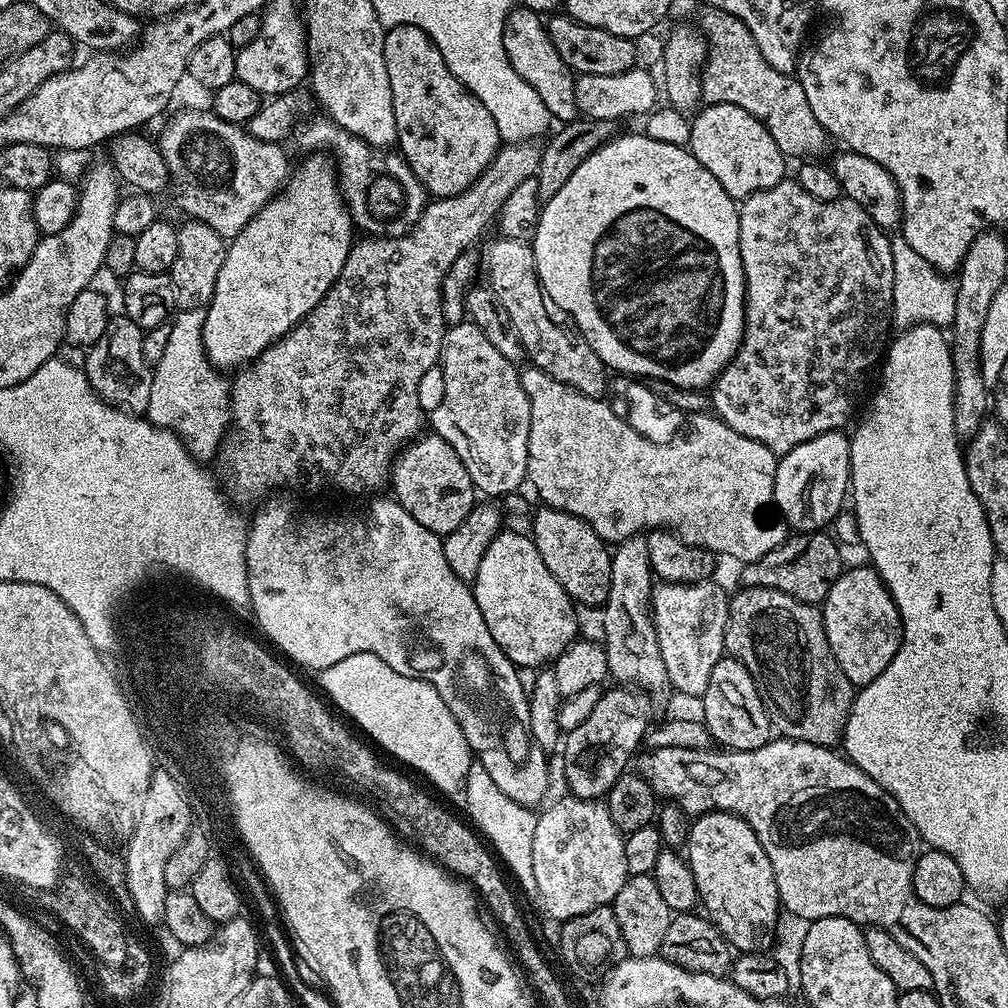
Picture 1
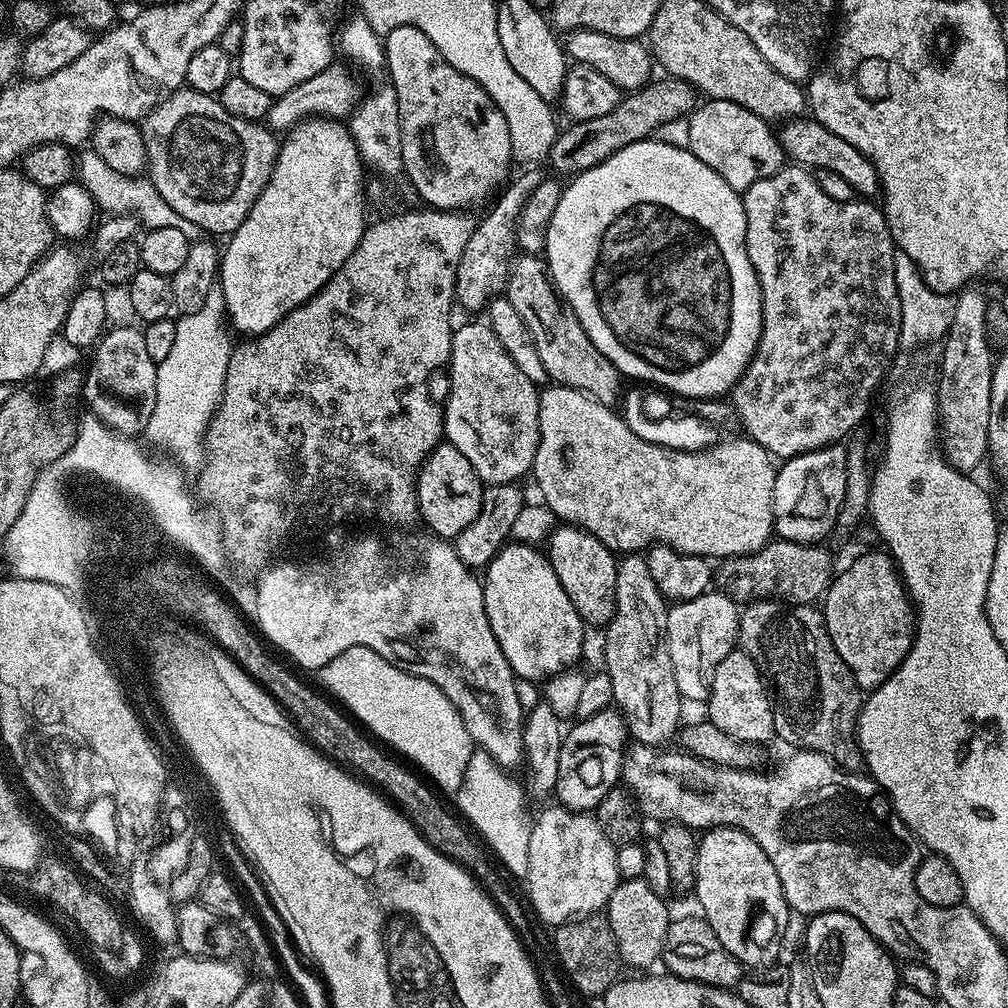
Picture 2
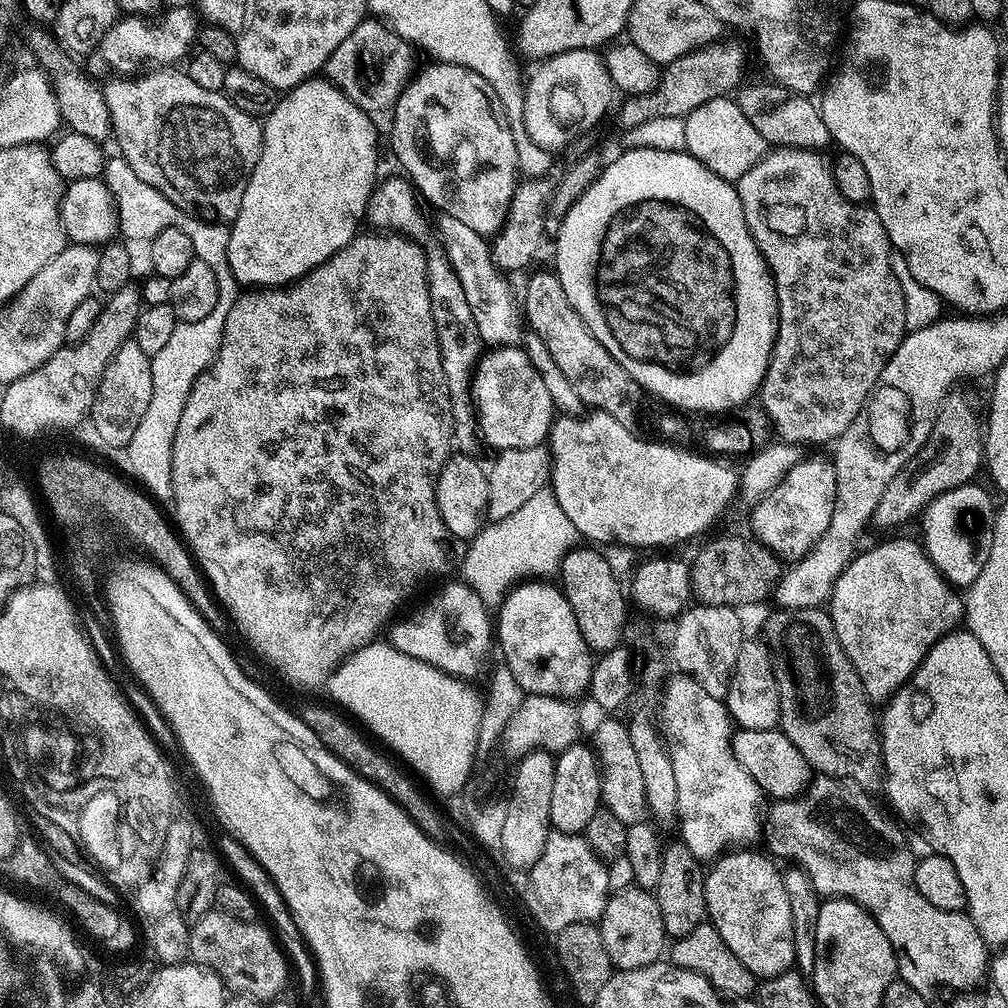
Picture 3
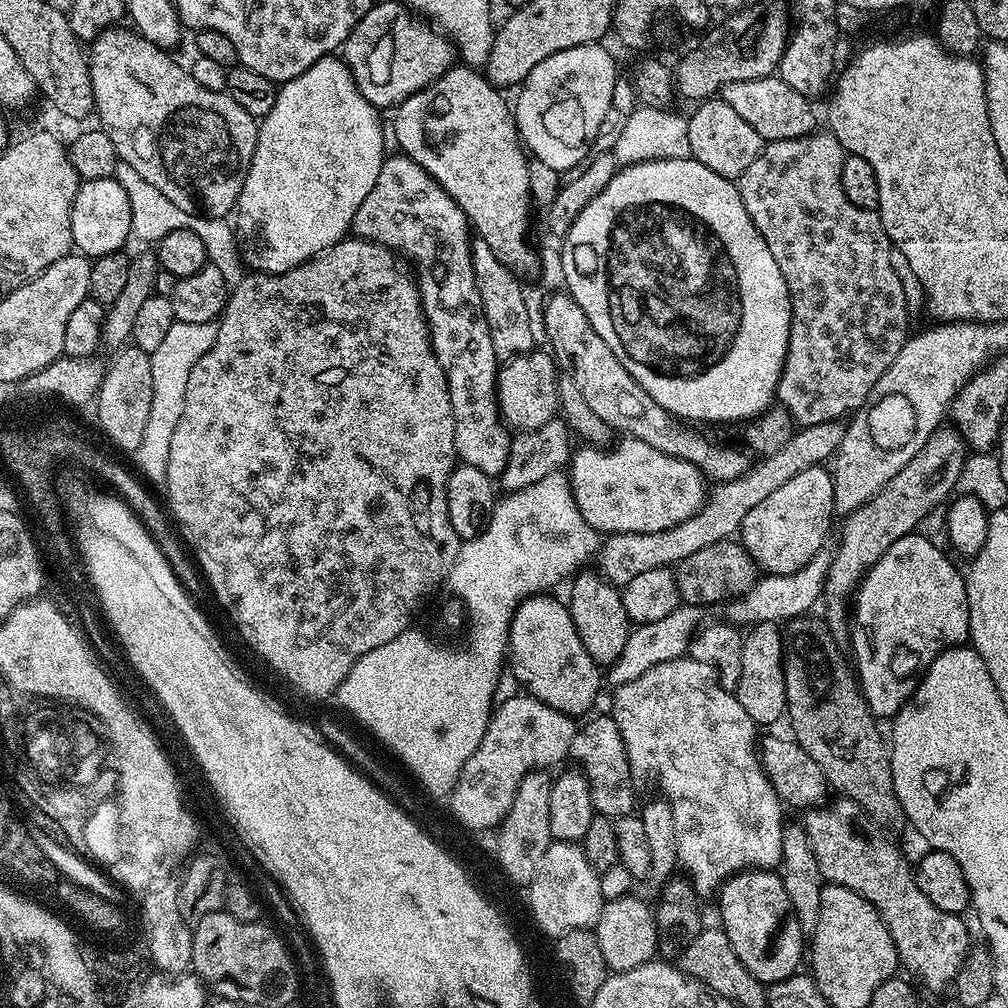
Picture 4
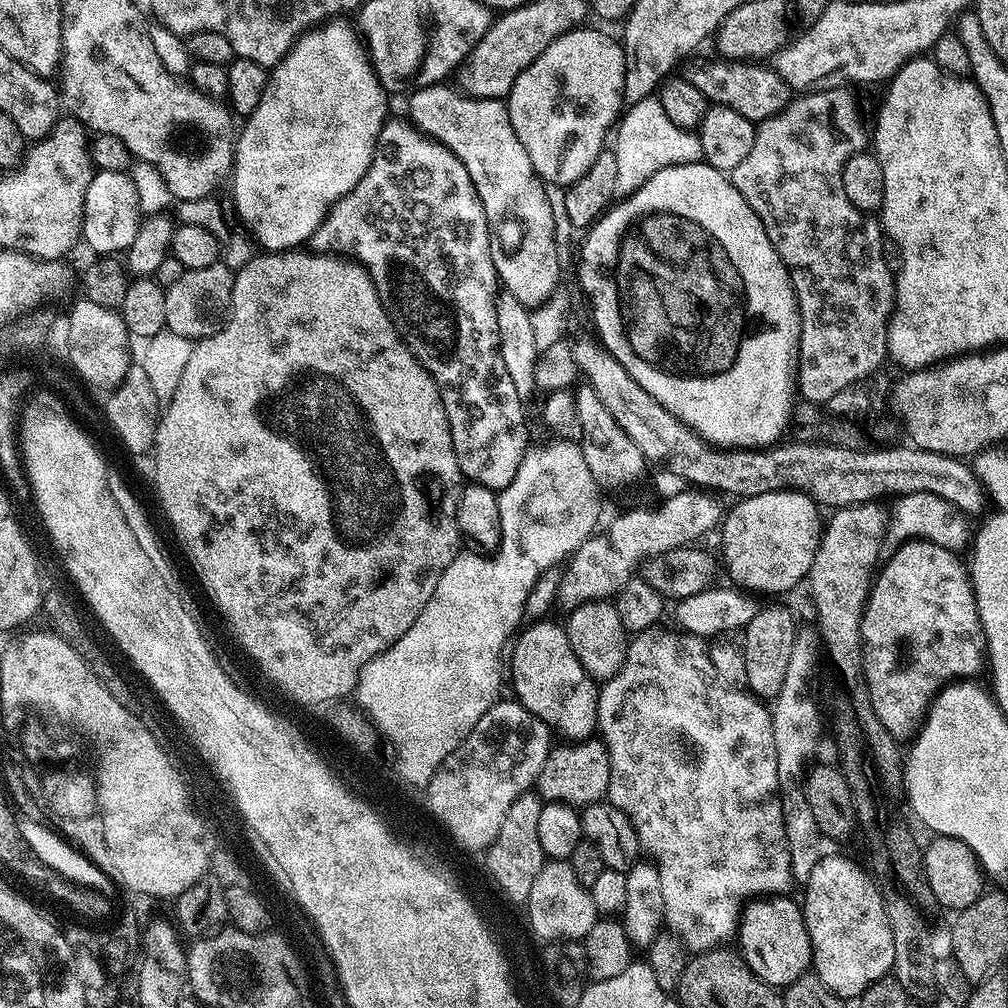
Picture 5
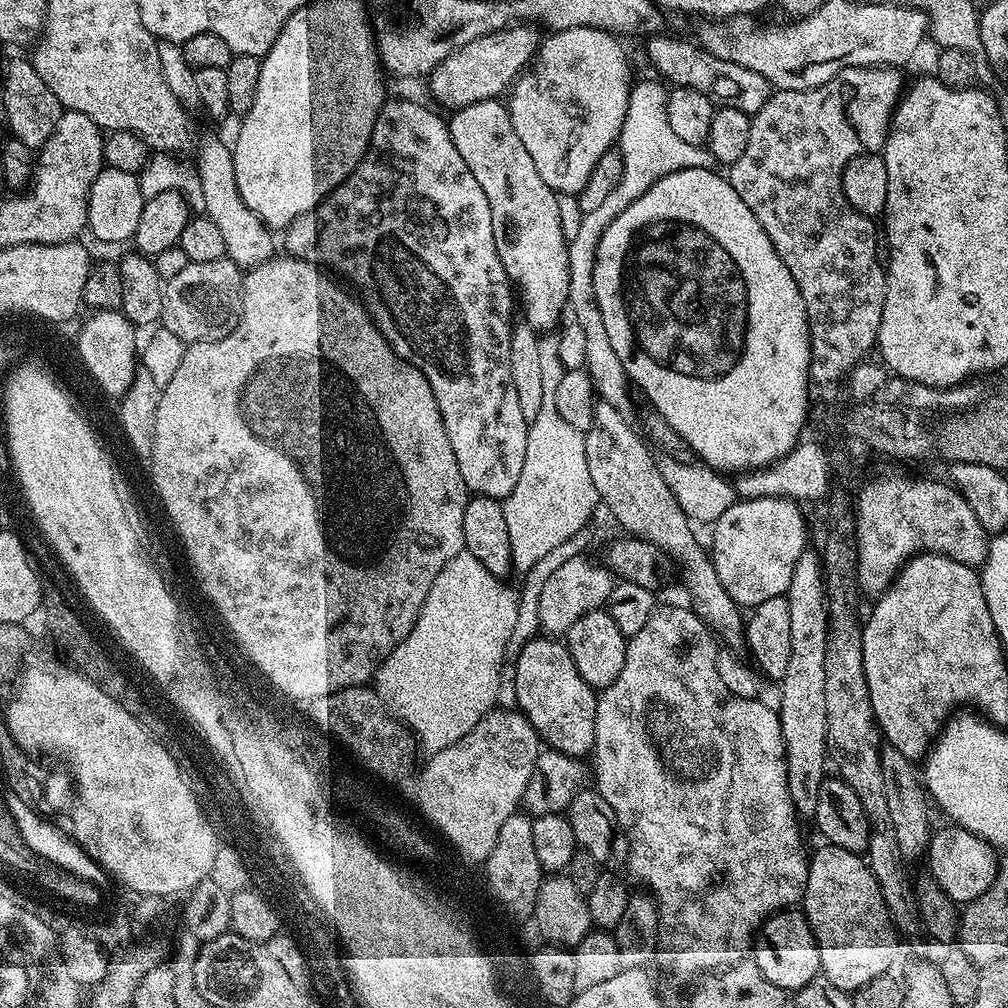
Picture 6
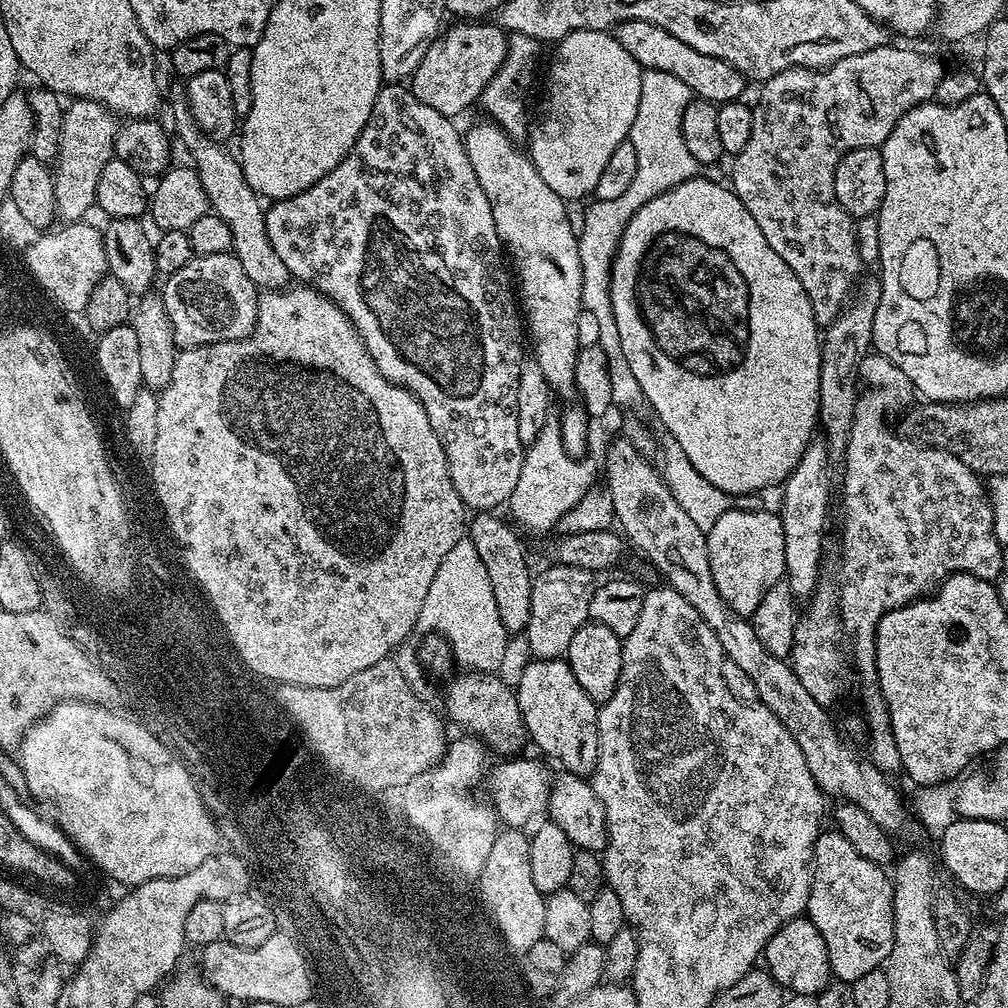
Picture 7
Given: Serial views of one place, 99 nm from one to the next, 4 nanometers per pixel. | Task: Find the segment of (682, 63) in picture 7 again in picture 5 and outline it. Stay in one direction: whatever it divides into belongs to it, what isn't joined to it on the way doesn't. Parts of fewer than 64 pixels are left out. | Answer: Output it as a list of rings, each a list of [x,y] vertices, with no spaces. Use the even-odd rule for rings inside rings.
[[[720,58],[716,60],[714,64],[704,64],[686,76],[690,83],[702,90],[709,105],[721,104],[730,110],[738,110],[742,118],[761,122],[779,115],[793,99],[793,89],[788,87],[775,67],[765,66],[760,62],[731,62]]]

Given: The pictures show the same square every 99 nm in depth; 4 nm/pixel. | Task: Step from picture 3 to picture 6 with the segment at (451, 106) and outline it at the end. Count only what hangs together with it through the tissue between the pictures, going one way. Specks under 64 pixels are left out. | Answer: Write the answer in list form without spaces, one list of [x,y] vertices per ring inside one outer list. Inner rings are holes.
[[[499,99],[483,100],[465,108],[457,108],[447,117],[446,123],[454,146],[458,146],[458,154],[462,154],[462,162],[470,166],[470,174],[478,178],[478,186],[482,186],[486,202],[490,202],[494,246],[498,246],[498,258],[502,258],[508,279],[518,289],[519,303],[520,300],[524,303],[523,319],[535,330],[555,329],[561,323],[560,315],[563,312],[565,314],[569,307],[570,290],[569,242],[563,238],[556,191],[546,186],[546,182],[542,182],[542,174],[534,170],[534,161],[530,159],[526,146],[522,146],[522,141],[518,139],[508,109]]]

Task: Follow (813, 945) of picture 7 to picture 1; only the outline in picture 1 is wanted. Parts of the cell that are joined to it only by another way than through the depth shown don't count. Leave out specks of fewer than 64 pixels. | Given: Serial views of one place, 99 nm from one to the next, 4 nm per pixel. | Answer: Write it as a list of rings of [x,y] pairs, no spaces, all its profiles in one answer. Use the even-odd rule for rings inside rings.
[[[703,812],[691,821],[686,845],[686,859],[694,874],[696,894],[699,903],[704,904],[703,911],[724,939],[737,953],[763,953],[772,944],[772,935],[776,932],[776,923],[782,917],[782,905],[778,886],[774,882],[774,870],[758,834],[742,818],[729,812]]]

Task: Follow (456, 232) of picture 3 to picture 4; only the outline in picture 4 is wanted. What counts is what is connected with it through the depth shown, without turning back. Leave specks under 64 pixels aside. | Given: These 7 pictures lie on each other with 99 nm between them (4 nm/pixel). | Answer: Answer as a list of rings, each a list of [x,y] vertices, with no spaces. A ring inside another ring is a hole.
[[[477,237],[472,240],[472,269],[475,284],[478,286],[480,305],[490,330],[491,341],[497,359],[509,360],[515,355],[524,355],[535,347],[535,341],[530,329],[528,317],[528,298],[517,280],[517,273],[495,257],[484,239]]]

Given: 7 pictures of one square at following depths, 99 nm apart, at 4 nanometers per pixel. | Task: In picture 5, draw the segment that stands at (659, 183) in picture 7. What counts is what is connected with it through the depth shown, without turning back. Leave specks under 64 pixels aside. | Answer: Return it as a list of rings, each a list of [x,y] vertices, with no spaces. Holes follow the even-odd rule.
[[[655,95],[642,98],[642,102],[627,105],[614,128],[614,151],[618,158],[617,193],[621,197],[628,196],[638,190],[658,170],[666,170],[670,166],[698,164],[704,159],[702,142],[695,131],[679,128],[670,122],[666,110],[662,110],[662,102]]]

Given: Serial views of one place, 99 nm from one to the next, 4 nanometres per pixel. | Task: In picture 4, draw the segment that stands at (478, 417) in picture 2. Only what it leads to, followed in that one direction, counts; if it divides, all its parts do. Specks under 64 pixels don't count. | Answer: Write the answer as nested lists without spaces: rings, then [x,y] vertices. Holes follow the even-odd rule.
[[[531,350],[524,355],[515,355],[499,369],[496,377],[496,401],[500,404],[503,423],[509,429],[533,430],[550,422],[557,415],[560,406],[558,365],[551,351],[538,351]]]

